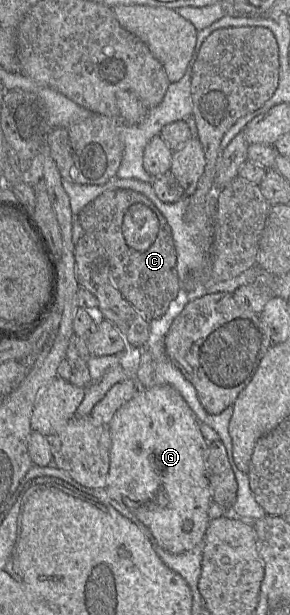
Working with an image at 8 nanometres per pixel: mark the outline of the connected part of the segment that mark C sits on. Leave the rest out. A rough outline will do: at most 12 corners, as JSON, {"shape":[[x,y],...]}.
{"shape":[[145,195],[78,214],[147,320],[180,291],[171,227]]}

